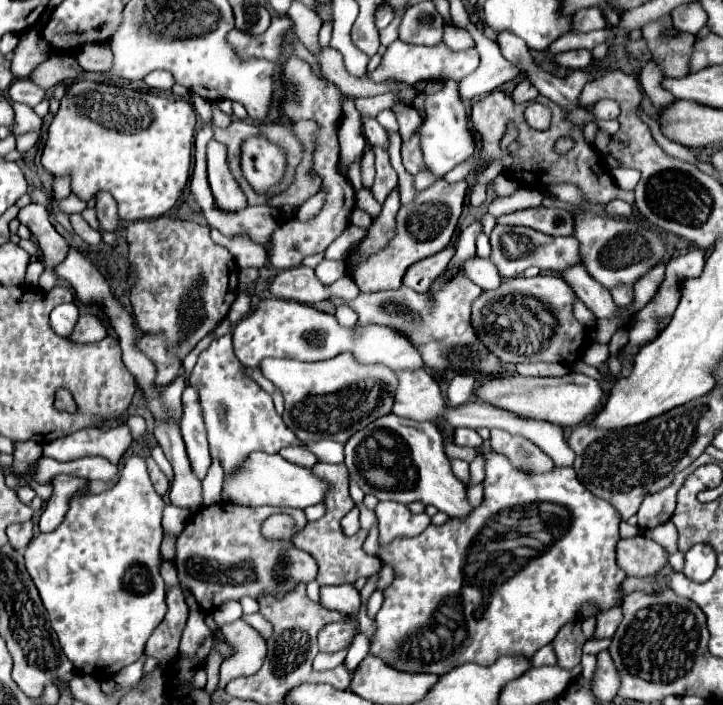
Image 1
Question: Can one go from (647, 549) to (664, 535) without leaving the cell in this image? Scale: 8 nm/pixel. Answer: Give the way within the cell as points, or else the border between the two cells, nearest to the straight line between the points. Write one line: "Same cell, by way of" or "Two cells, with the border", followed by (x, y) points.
Two cells, with the border (643, 533), (643, 535), (646, 535), (648, 538), (654, 540), (654, 542), (657, 542), (668, 553), (669, 557)

